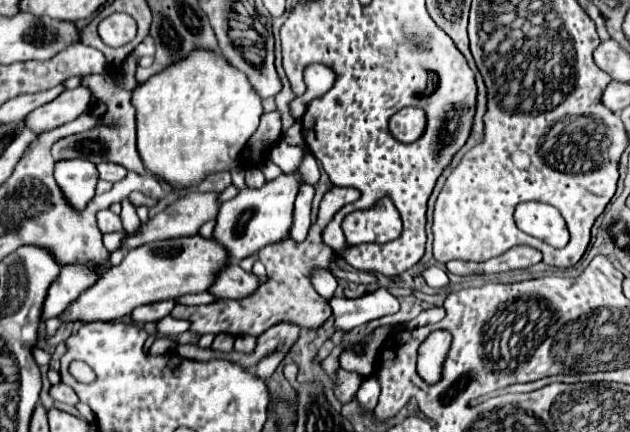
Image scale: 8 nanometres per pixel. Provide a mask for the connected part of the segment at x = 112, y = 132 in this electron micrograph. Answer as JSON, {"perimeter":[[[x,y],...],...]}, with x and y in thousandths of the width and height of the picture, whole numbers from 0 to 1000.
{"perimeter":[[[137,174],[137,178],[130,178],[130,197],[137,197],[152,220],[156,234],[168,241],[165,289],[152,294],[146,303],[137,303],[137,308],[121,308],[121,313],[92,322],[86,331],[86,373],[140,368],[149,382],[156,382],[162,373],[178,373],[178,377],[197,382],[203,396],[216,396],[222,405],[232,405],[229,377],[225,377],[219,345],[216,345],[216,255],[206,238],[206,211],[184,201],[175,174]]]}

